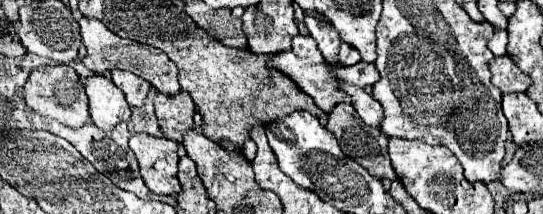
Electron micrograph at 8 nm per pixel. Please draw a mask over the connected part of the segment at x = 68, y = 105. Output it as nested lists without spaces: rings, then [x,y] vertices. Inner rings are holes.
[[[45,65],[45,67],[33,69],[23,85],[23,97],[33,111],[37,111],[43,117],[57,119],[63,125],[83,127],[89,121],[87,95],[83,91],[83,83],[79,81],[79,75],[75,73],[75,69],[69,65]]]

